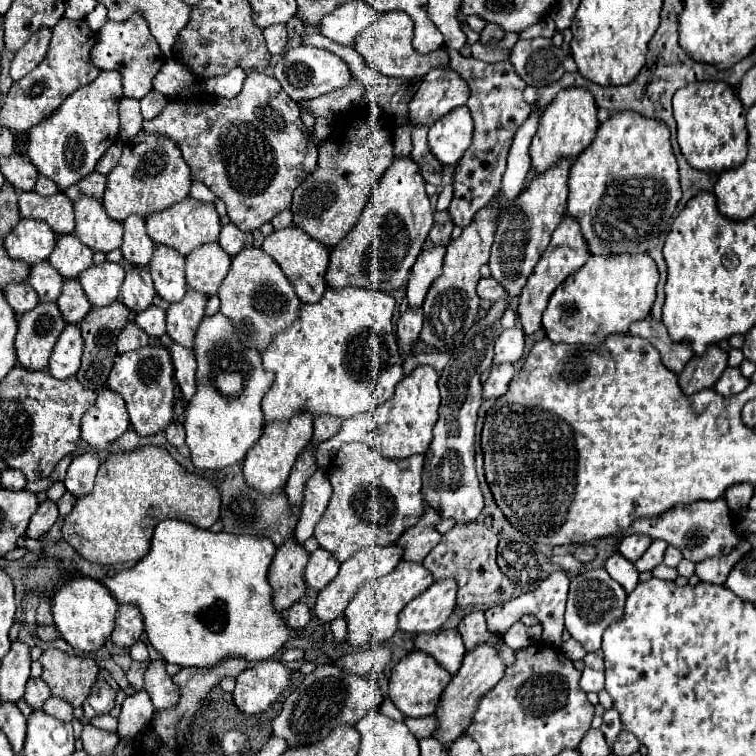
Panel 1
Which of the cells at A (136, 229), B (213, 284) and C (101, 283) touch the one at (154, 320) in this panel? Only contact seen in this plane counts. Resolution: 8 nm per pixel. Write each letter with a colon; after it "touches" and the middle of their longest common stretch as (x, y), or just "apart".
A: apart
B: apart
C: apart

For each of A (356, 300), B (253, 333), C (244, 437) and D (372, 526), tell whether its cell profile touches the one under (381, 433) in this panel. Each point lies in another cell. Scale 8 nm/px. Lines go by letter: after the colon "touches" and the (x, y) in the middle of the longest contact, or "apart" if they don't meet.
A: touches (379, 404)
B: apart
C: apart
D: touches (389, 458)

